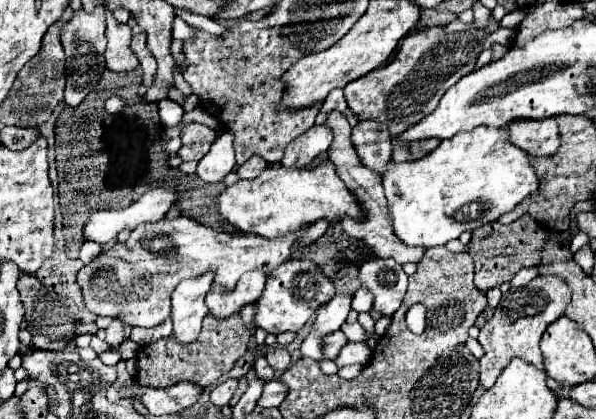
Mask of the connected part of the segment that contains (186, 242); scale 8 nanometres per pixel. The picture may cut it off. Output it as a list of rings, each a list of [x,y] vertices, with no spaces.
[[[186,216],[172,220],[164,218],[156,224],[136,226],[126,242],[118,242],[110,250],[100,252],[90,264],[82,266],[78,272],[78,284],[90,312],[120,318],[130,326],[152,328],[168,318],[170,296],[180,280],[216,270],[216,282],[232,290],[242,274],[250,270],[270,274],[276,266],[288,262],[292,258],[294,242],[304,232],[306,228],[278,240],[262,240],[256,234],[216,232]]]

